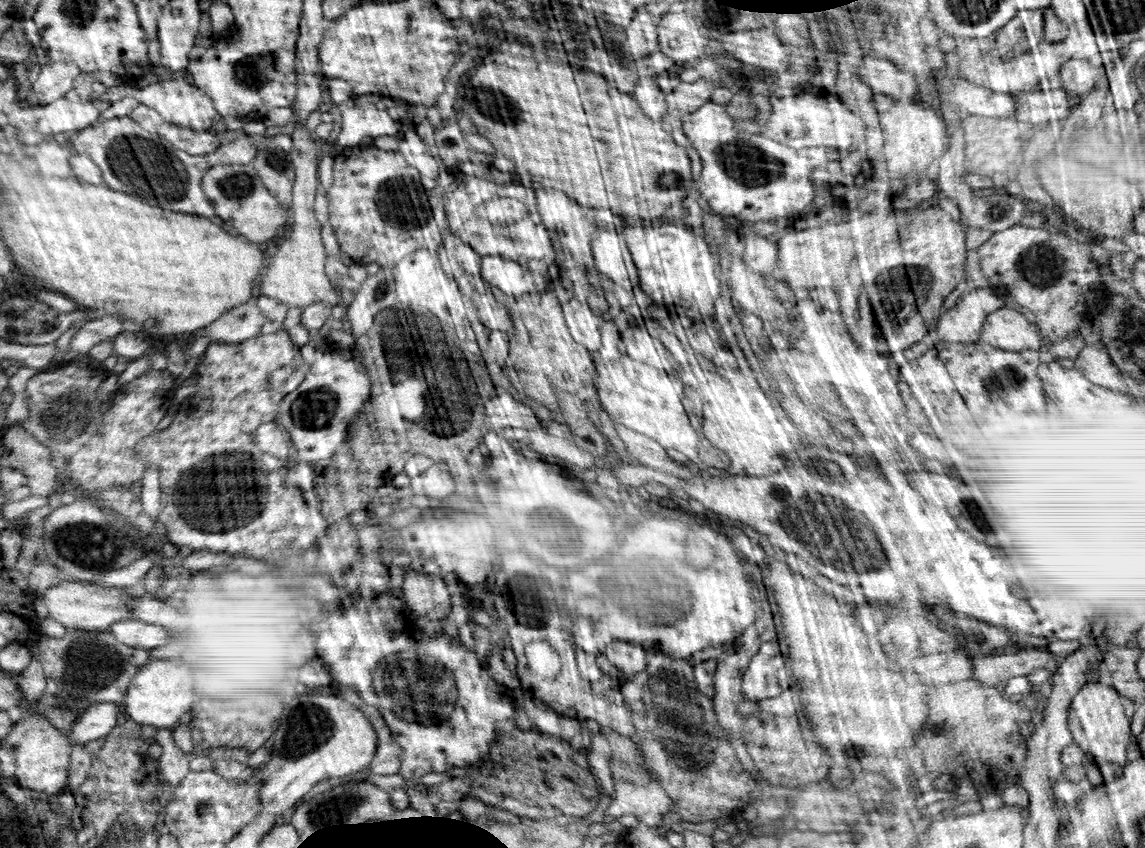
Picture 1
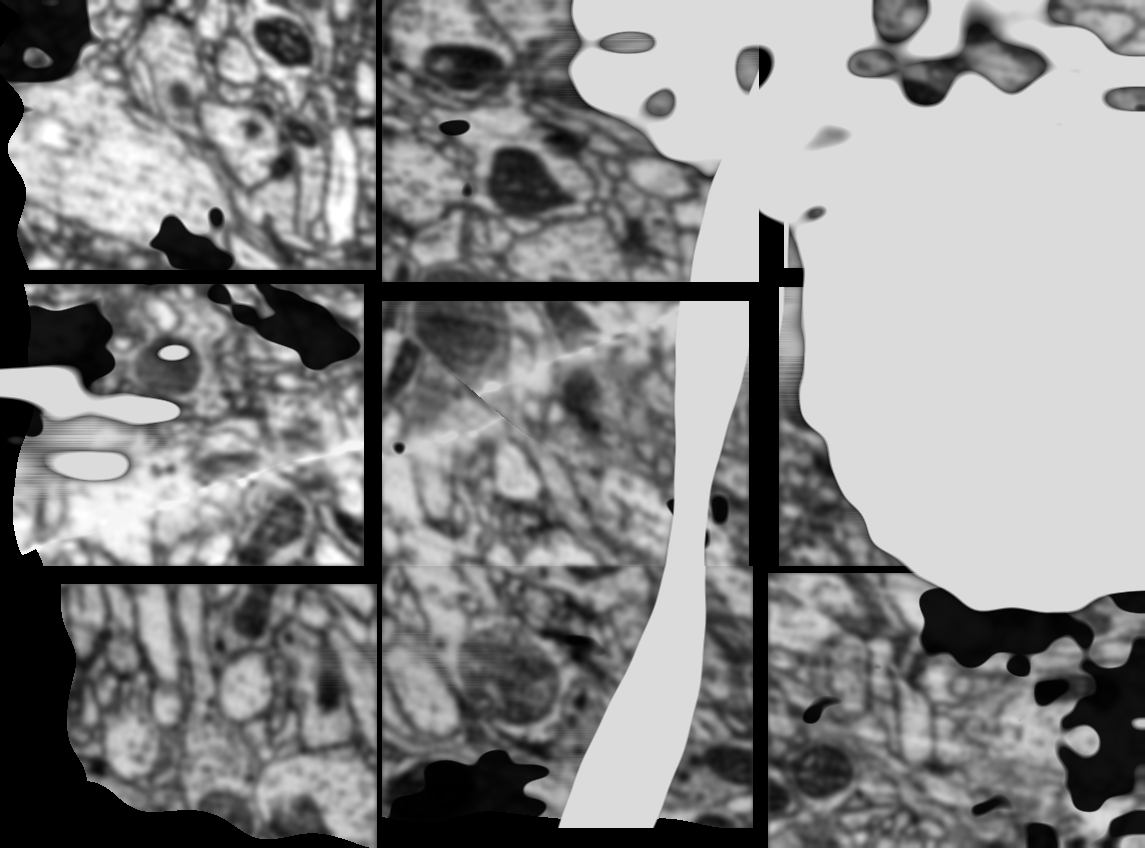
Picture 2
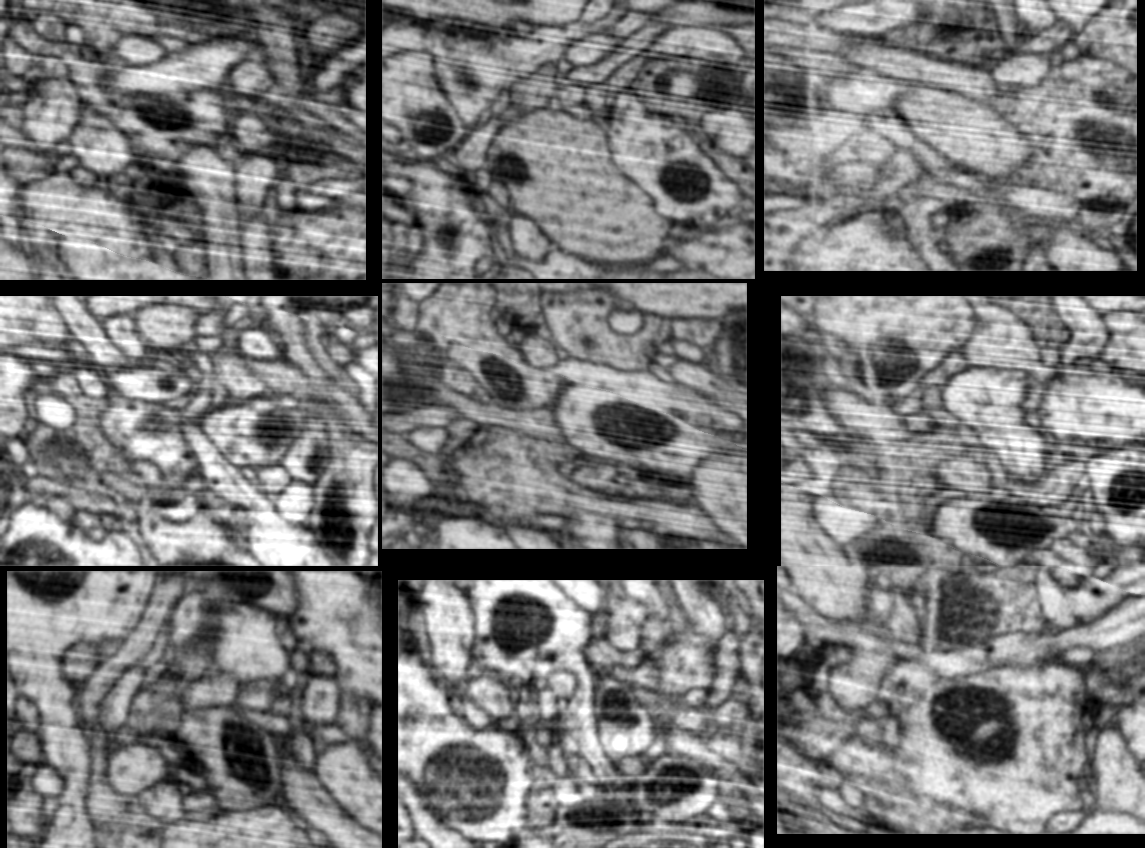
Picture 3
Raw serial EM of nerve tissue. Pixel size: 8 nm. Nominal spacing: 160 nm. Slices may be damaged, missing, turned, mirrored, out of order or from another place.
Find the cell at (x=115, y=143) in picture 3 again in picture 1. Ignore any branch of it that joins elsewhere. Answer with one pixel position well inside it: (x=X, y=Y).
(x=175, y=103)

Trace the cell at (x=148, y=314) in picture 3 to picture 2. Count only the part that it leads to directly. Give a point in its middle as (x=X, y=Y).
(x=273, y=207)

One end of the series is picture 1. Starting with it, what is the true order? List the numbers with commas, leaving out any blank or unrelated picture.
1, 2, 3

